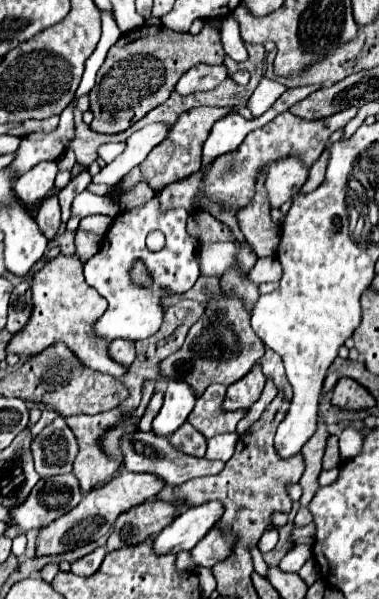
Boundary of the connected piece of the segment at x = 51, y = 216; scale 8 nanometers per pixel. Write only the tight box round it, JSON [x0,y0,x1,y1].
[35,194,61,240]

